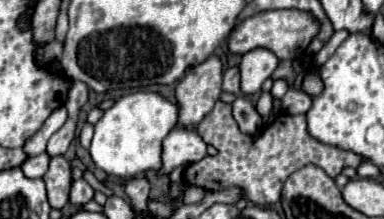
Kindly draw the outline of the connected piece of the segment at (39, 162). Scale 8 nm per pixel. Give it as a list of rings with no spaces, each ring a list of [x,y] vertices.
[[[47,153],[29,157],[29,159],[21,165],[21,169],[23,169],[23,173],[25,173],[27,177],[43,177],[47,167],[49,167],[49,155],[47,155]]]

